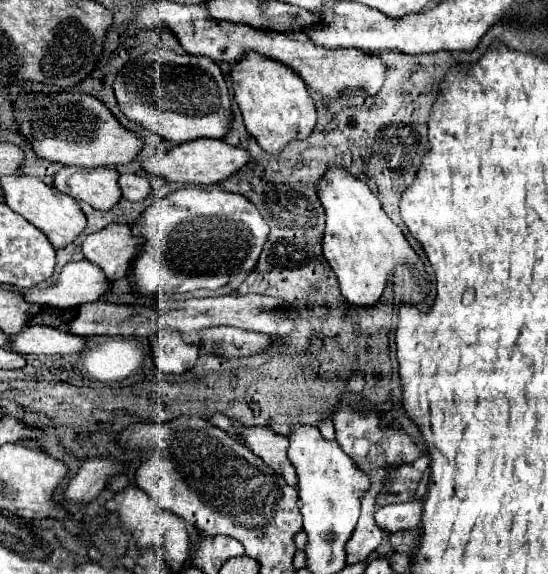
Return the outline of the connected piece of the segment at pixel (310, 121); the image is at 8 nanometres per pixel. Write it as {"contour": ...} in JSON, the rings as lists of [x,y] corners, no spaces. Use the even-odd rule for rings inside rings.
{"contour":[[[248,50],[244,58],[230,66],[230,82],[248,132],[266,152],[280,152],[280,148],[284,148],[290,140],[302,140],[314,130],[316,110],[308,96],[308,88],[304,80],[298,78],[292,68],[282,66],[282,62],[256,50]]]}

